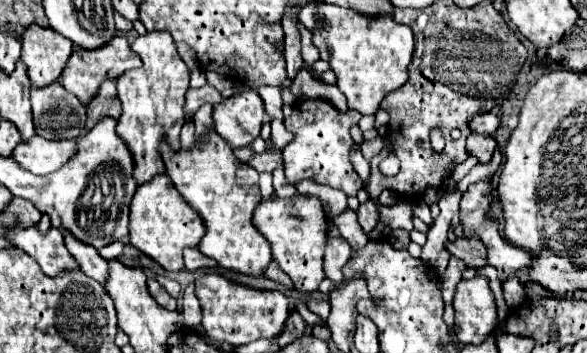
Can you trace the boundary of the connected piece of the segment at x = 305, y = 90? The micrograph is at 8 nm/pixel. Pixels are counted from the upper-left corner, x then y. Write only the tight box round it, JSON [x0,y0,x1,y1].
[290,66,348,110]

